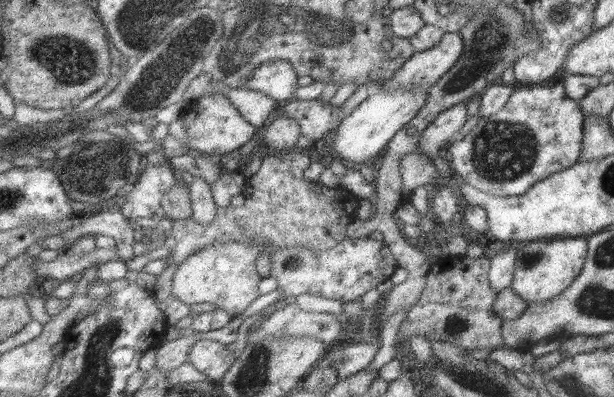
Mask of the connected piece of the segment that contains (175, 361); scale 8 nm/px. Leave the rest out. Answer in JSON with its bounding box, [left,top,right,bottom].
[153,332,202,371]

